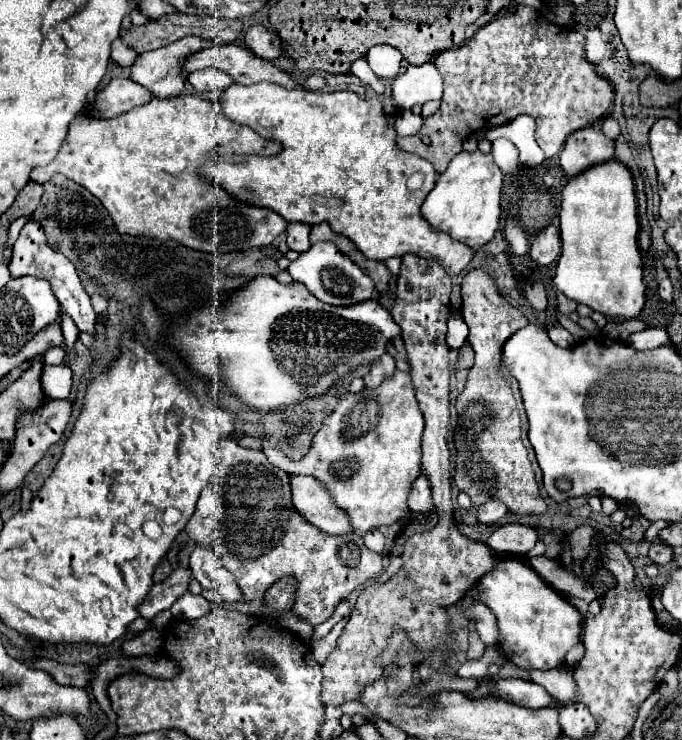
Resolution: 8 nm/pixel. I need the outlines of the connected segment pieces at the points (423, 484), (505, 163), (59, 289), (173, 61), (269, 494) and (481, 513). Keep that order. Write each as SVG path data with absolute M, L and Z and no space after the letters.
M420 475L414 485L412 485L412 491L410 491L410 497L408 497L408 507L414 511L414 513L420 513L420 515L426 515L434 509L434 503L432 503L432 497L430 497L430 483L424 475Z
M506 139L492 141L492 157L494 157L496 165L502 169L502 173L506 173L506 175L514 175L520 169L516 145Z
M28 221L24 225L24 229L20 231L20 237L16 239L14 243L14 255L12 255L12 261L8 265L12 277L22 277L22 275L32 275L32 277L40 277L40 279L46 279L50 281L52 285L52 291L56 293L56 299L60 301L62 309L68 311L68 315L76 321L78 329L80 331L90 331L94 333L94 323L96 323L96 313L90 305L90 297L88 293L84 291L82 283L80 283L80 277L74 269L74 265L60 253L52 251L48 245L46 245L46 237L44 237L44 229L38 221Z
M188 35L164 49L148 51L132 67L130 79L146 87L154 99L176 97L182 93L186 83L186 77L180 71L186 53L196 53L198 49L206 49L210 45L214 43L202 37Z
M232 441L232 467L220 467L218 483L210 483L202 489L196 503L196 511L186 523L186 533L192 541L210 547L224 563L224 567L236 577L246 603L260 601L264 591L280 577L294 575L298 579L298 599L292 607L294 615L306 619L312 625L324 623L336 609L336 605L346 599L362 583L376 579L384 571L382 555L370 551L362 537L356 533L348 535L328 535L308 523L292 505L290 475L274 467L262 451L252 451L238 447Z
M492 499L492 501L488 501L488 503L484 503L484 505L480 505L480 507L476 509L476 521L478 521L478 523L492 525L492 523L496 523L502 515L506 515L506 511L508 511L508 509L504 509L502 503L496 503L496 499Z

